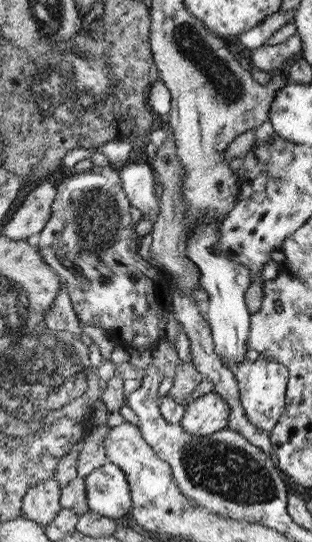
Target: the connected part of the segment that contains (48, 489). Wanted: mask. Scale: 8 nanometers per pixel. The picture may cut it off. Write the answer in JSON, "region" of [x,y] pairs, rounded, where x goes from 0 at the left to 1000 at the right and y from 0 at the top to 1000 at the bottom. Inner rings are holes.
{"region":[[[179,882],[135,887],[96,902],[77,924],[74,950],[154,970],[189,954],[205,939],[199,932],[196,891]]]}

